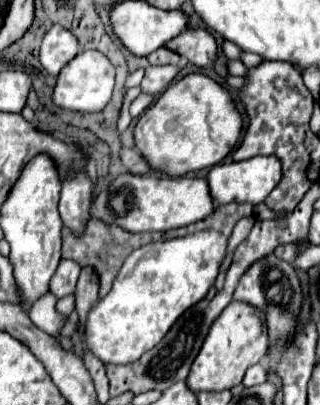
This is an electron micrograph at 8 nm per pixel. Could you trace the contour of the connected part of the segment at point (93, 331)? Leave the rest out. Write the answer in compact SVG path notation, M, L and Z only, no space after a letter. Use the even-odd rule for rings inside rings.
M202 230L188 234L184 238L152 242L134 250L122 264L118 276L112 282L112 290L106 298L98 300L88 314L86 322L86 346L106 364L130 364L138 360L144 352L152 350L172 324L184 314L190 306L204 300L210 286L216 282L220 266L228 254L228 238L214 230Z

